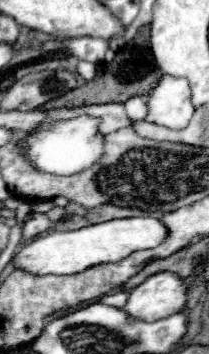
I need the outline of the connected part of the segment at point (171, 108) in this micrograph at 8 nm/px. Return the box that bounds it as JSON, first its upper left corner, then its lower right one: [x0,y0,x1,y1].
[145,75,193,129]

